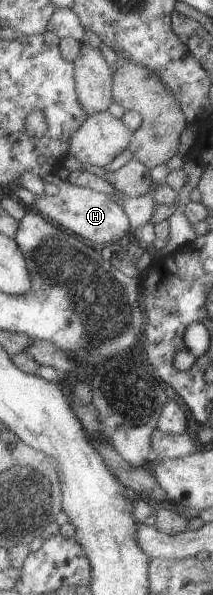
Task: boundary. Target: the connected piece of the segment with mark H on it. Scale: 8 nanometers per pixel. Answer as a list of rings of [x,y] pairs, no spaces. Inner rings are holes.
[[[67,180],[57,181],[57,185],[60,191],[55,196],[46,194],[35,197],[36,201],[32,208],[46,217],[46,221],[60,226],[68,235],[80,236],[88,247],[98,252],[108,244],[120,241],[129,233],[132,225],[128,213],[124,211],[124,207],[112,201],[108,194],[70,184]]]

